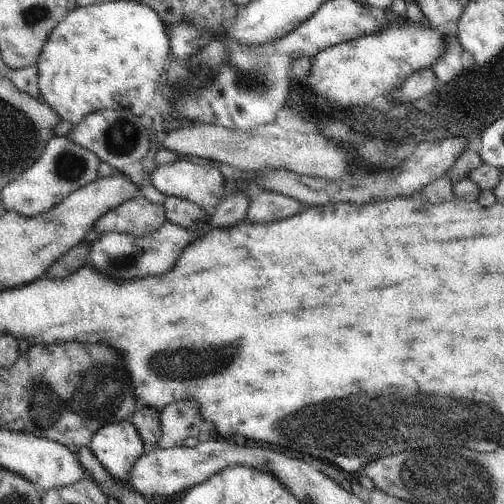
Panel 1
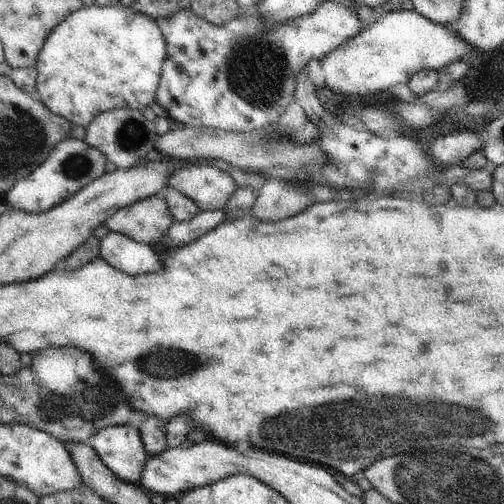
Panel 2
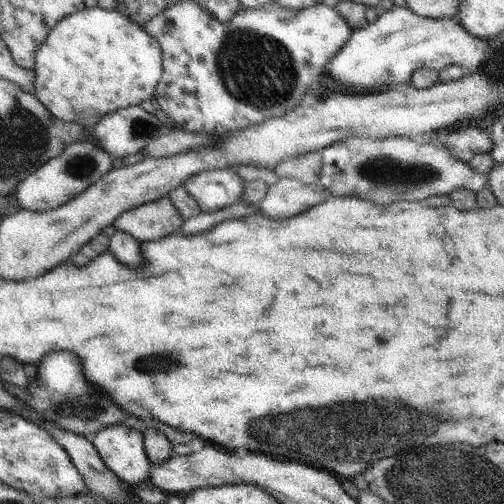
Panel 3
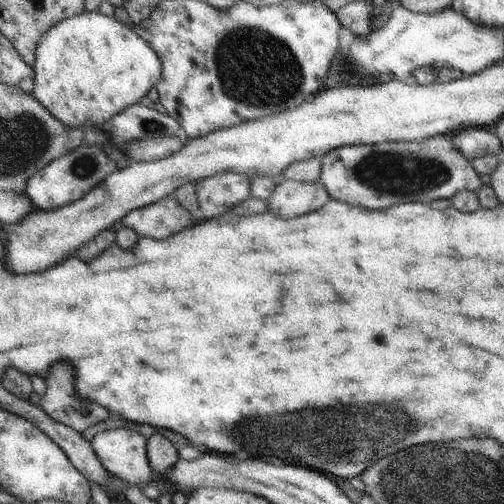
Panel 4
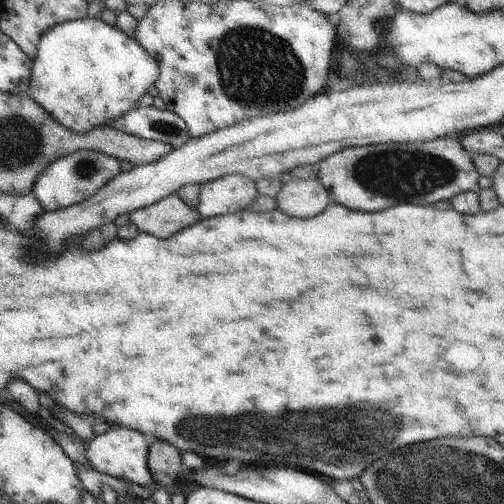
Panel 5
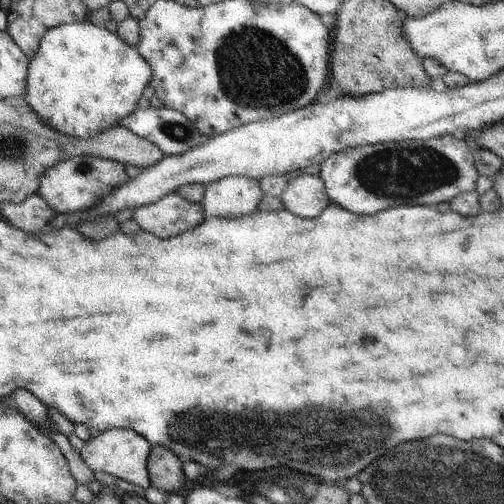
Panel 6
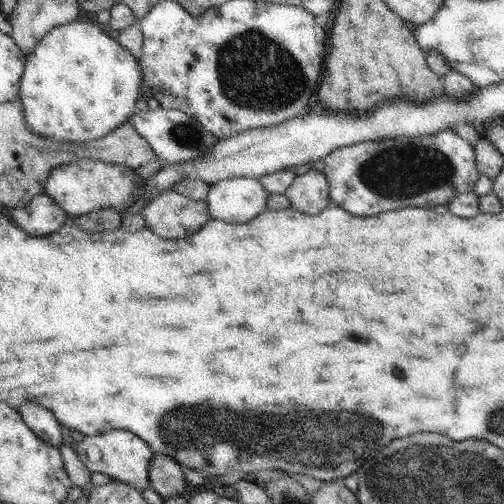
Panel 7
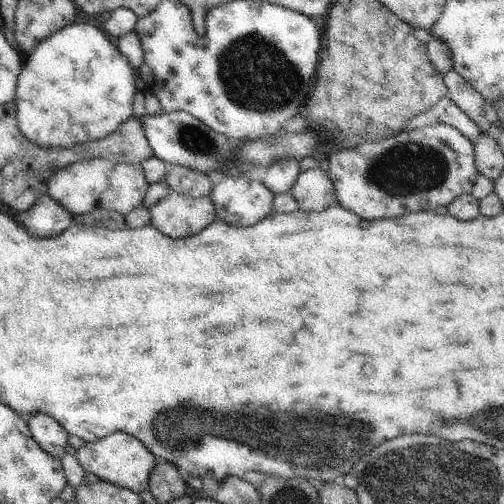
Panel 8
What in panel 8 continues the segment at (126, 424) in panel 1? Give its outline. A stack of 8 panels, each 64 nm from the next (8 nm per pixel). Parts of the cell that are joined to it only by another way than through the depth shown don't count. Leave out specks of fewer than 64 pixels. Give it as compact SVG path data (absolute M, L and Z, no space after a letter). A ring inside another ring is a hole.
M125 432L107 434L105 438L99 438L95 442L83 442L83 446L75 450L75 460L79 462L87 476L93 474L103 482L129 488L135 494L149 490L149 470L155 466L155 456L137 438Z

